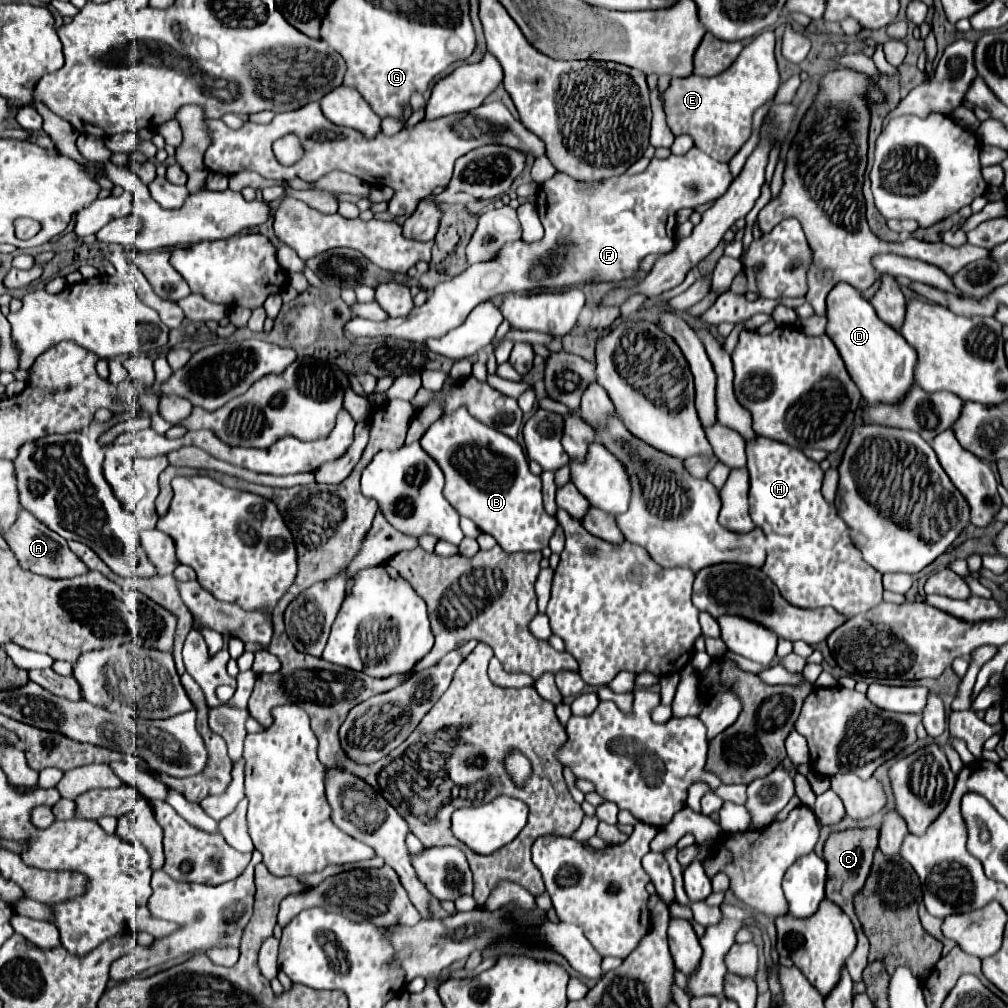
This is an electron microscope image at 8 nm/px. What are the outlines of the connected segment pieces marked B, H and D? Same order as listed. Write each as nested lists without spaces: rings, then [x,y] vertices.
[[[460,408],[432,424],[420,444],[444,472],[444,498],[460,516],[470,518],[482,532],[494,536],[506,552],[534,552],[548,546],[558,522],[546,514],[540,476],[528,470],[528,460],[516,440],[482,426],[470,418],[466,408]]]
[[[764,436],[746,442],[746,458],[750,472],[750,518],[768,538],[762,572],[778,586],[782,598],[798,608],[832,606],[844,616],[864,614],[866,610],[878,606],[882,602],[882,574],[862,560],[862,554],[850,542],[846,524],[842,524],[842,518],[838,518],[836,506],[824,500],[820,492],[824,472],[818,462],[804,456],[804,452],[798,448],[790,448]]]
[[[838,282],[826,298],[826,334],[838,348],[850,378],[860,388],[866,402],[898,402],[906,390],[914,384],[916,352],[914,348],[888,324],[884,324],[872,304],[862,296],[860,290],[846,282]]]

